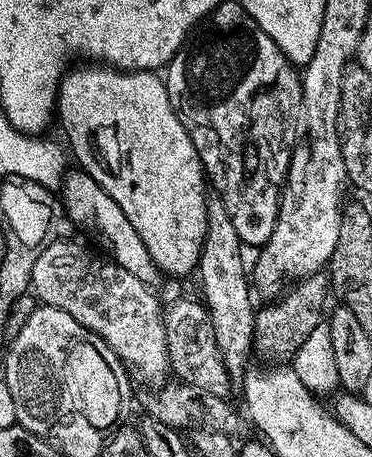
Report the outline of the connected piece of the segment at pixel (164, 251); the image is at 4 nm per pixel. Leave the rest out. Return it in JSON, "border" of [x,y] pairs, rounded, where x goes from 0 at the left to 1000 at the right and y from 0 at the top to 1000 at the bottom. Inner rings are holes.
{"border":[[[301,144],[239,147],[250,149],[207,149],[199,158],[196,151],[177,155],[164,171],[164,186],[153,193],[148,254],[159,271],[164,263],[164,280],[175,287],[177,302],[185,304],[183,330],[191,335],[194,348],[199,341],[218,357],[210,359],[215,374],[255,389],[255,398],[266,398],[266,407],[277,407],[277,416],[288,416],[288,425],[298,425],[298,433],[309,433],[320,460],[331,460],[331,468],[341,468],[341,486],[352,486],[352,495],[363,495],[363,512],[374,512],[374,521],[384,521],[384,538],[395,538],[395,556],[406,556],[425,597],[441,600],[446,595],[454,604],[497,604],[516,586],[522,593],[540,575],[543,530],[554,512],[554,460],[559,455],[556,427],[551,429],[551,411],[556,420],[551,365],[540,361],[540,348],[503,293],[503,284],[492,284],[492,267],[481,267],[470,241],[460,241],[460,214],[449,214],[444,177],[419,155],[360,158],[355,153],[317,153]]]}

